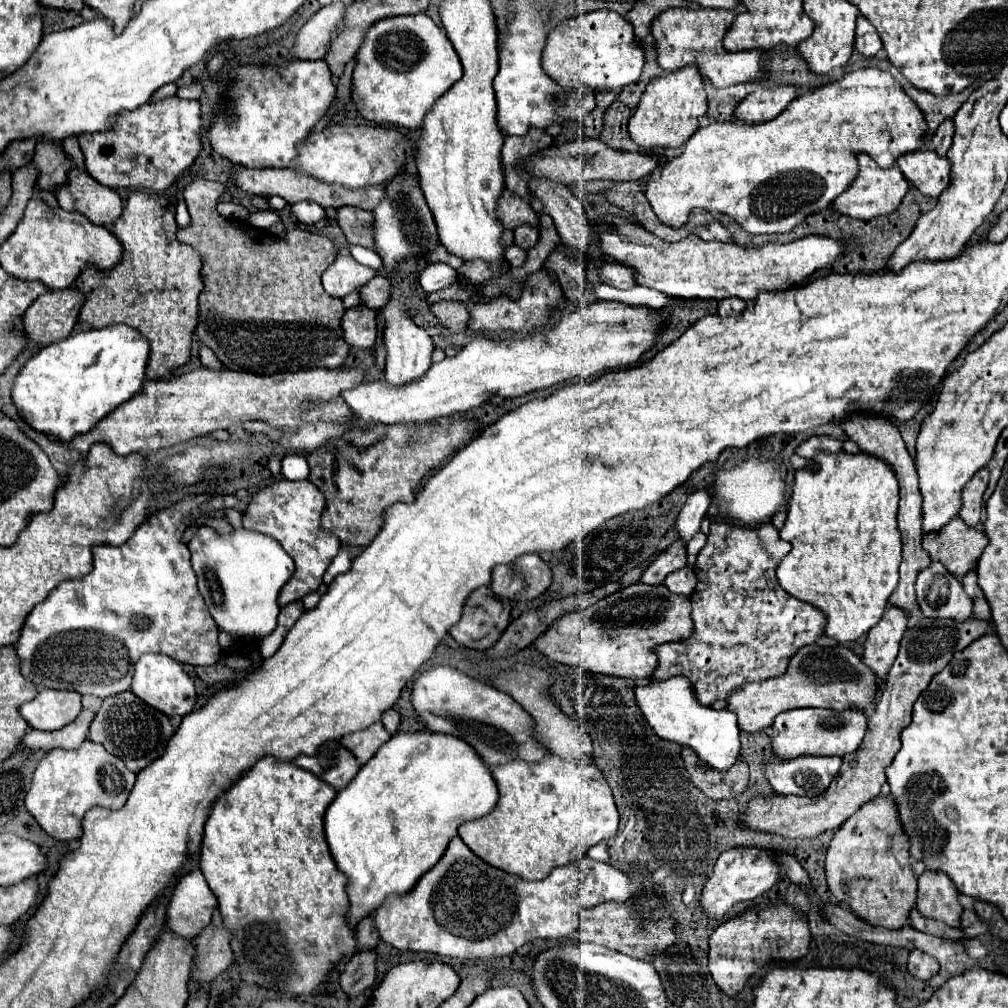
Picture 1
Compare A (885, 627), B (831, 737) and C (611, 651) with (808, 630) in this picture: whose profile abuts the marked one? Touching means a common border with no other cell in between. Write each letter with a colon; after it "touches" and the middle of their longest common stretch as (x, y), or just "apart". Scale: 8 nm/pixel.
A: apart
B: apart
C: touches (675, 641)

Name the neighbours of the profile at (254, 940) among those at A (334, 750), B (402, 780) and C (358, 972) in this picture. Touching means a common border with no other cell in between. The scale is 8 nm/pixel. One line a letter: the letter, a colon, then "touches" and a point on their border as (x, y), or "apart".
A: touches (315, 775)
B: touches (345, 913)
C: touches (349, 956)

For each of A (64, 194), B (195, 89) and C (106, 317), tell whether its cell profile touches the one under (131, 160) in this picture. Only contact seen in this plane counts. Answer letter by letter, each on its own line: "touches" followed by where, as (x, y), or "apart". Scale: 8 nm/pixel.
A: touches (98, 181)
B: touches (186, 98)
C: touches (147, 189)

